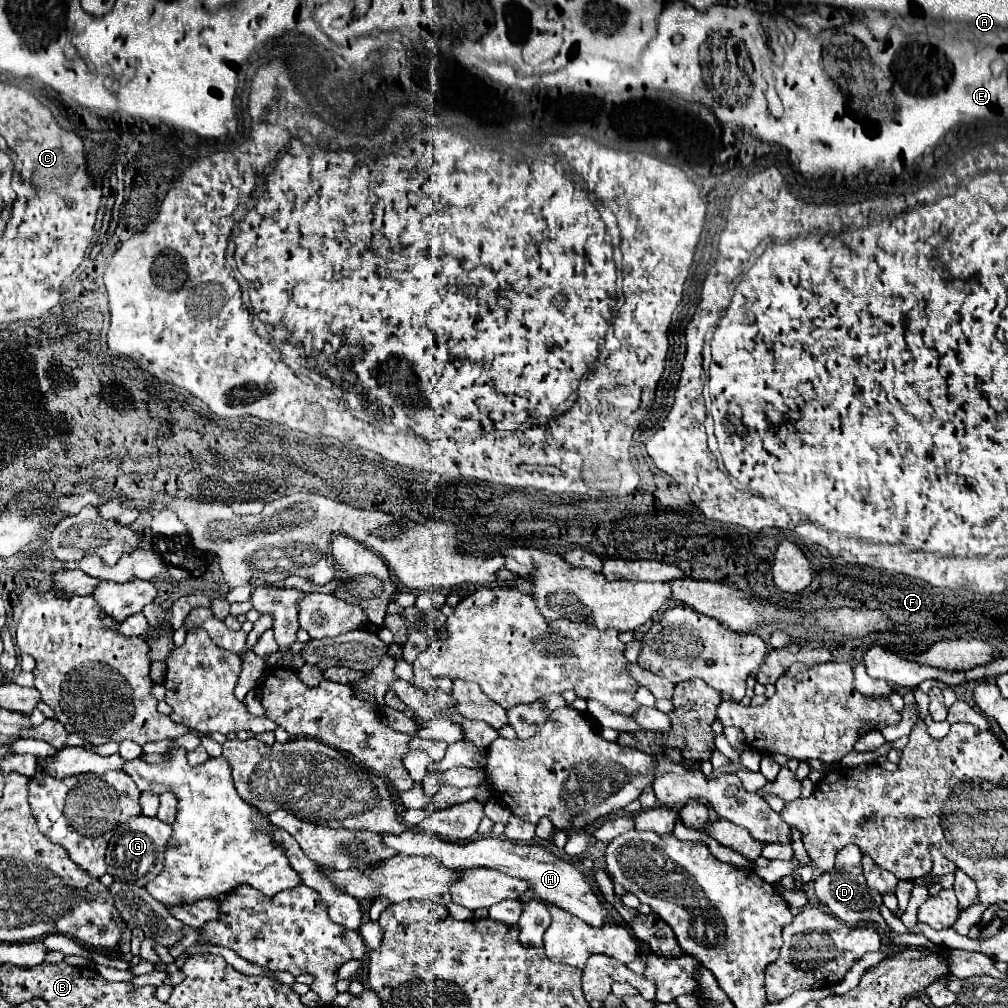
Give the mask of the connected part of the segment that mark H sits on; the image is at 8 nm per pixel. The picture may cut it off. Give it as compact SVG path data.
M409 828L403 834L379 834L383 844L393 848L399 854L421 854L421 856L433 856L437 858L443 866L447 868L495 868L507 876L515 876L521 880L529 882L529 890L521 896L521 902L531 900L533 896L537 900L545 900L549 904L555 904L577 918L585 920L591 926L603 924L603 920L613 920L613 916L603 908L601 900L593 892L593 888L587 884L583 872L579 872L575 866L569 862L557 858L553 852L545 850L543 846L537 844L525 844L525 842L513 842L513 840L503 840L503 838L493 838L485 836L473 842L463 842L463 844L453 844L449 840L443 840L435 834L427 834L419 828Z

